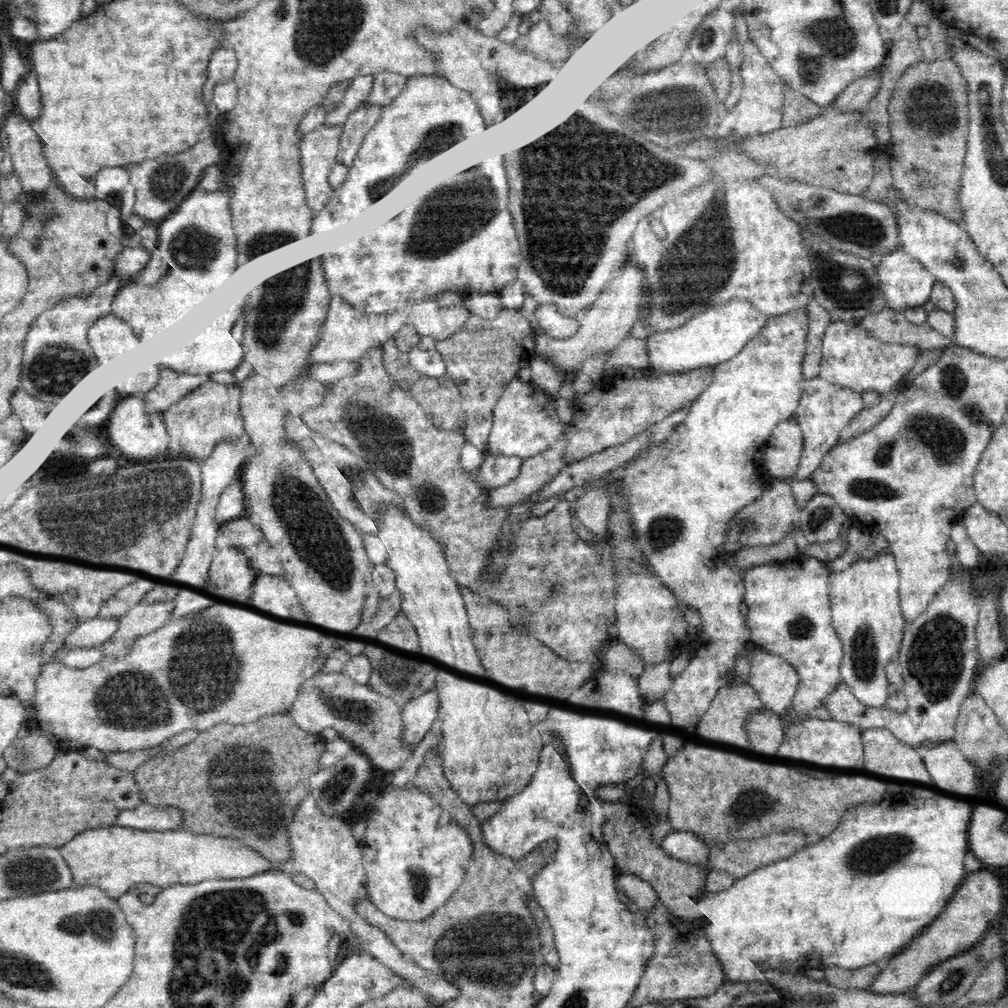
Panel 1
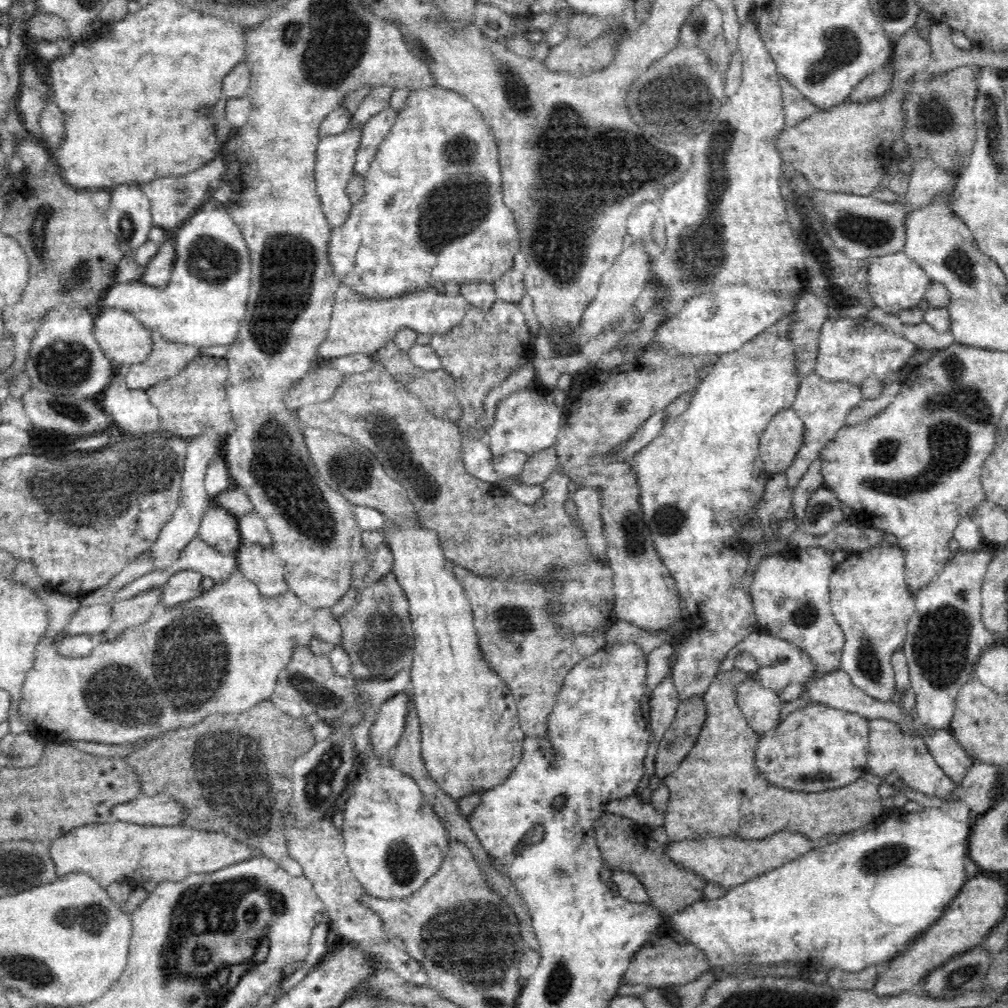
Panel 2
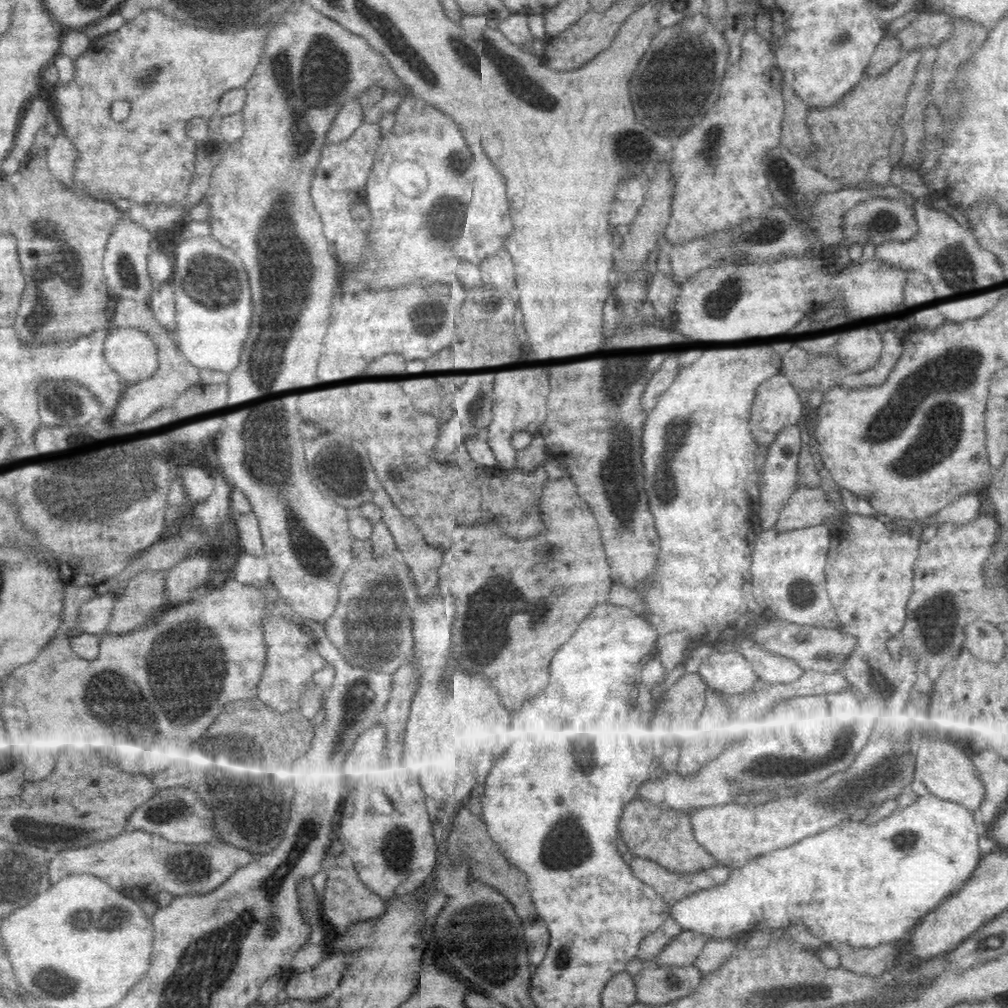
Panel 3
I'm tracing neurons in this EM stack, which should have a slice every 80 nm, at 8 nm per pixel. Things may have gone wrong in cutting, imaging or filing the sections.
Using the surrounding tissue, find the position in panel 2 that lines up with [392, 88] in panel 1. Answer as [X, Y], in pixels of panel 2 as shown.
[404, 101]

